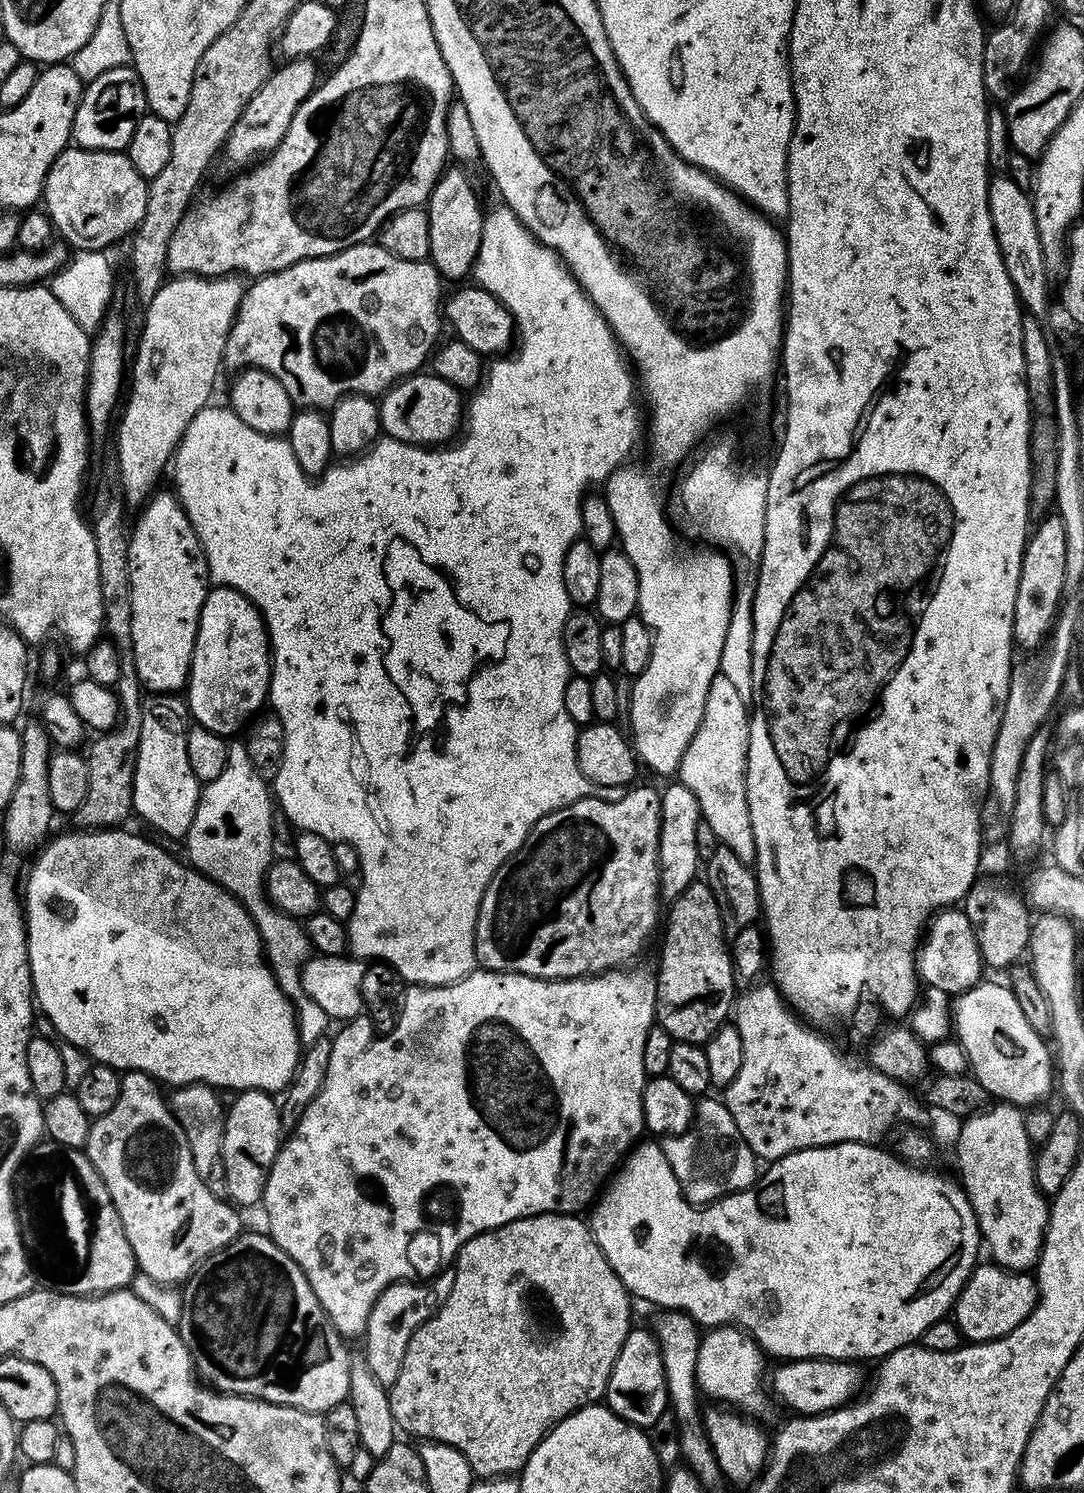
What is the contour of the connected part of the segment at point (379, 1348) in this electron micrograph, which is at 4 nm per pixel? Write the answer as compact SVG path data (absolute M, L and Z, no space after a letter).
M397 1282L382 1290L382 1294L374 1302L374 1310L370 1310L368 1327L362 1337L364 1361L368 1363L370 1374L379 1384L391 1386L396 1381L398 1370L402 1370L406 1346L416 1327L423 1324L429 1315L428 1292L419 1288L416 1282Z

